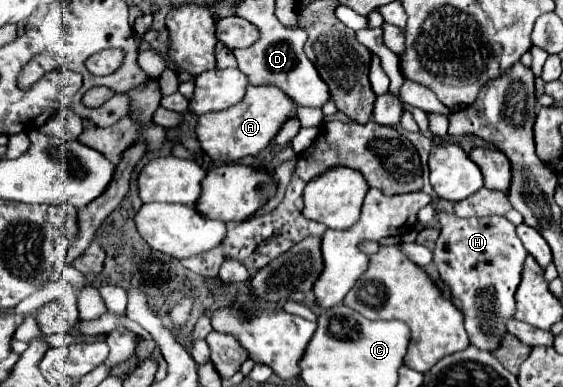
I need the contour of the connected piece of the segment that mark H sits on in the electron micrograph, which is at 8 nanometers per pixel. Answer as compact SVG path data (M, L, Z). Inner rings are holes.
M438 211L440 219L440 237L436 241L434 249L434 265L440 273L440 277L450 285L454 299L462 303L464 313L464 325L470 335L470 343L478 349L492 351L498 347L502 335L506 335L506 319L514 315L514 291L520 283L520 271L522 263L526 259L526 251L522 241L516 235L516 227L506 217L470 217L462 219L456 213Z

